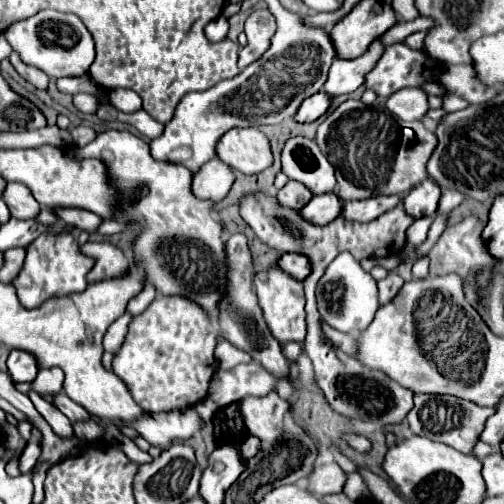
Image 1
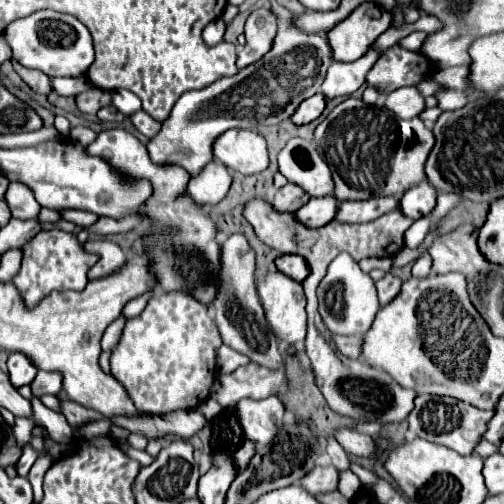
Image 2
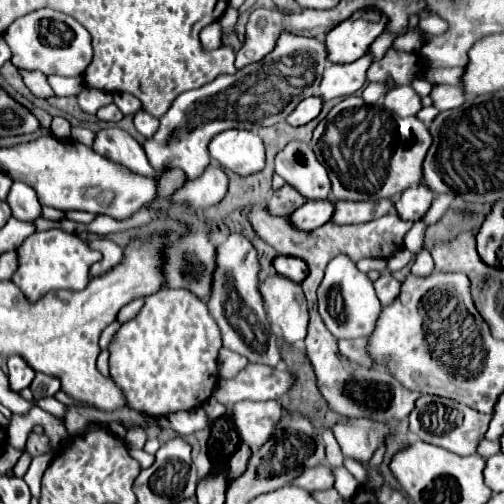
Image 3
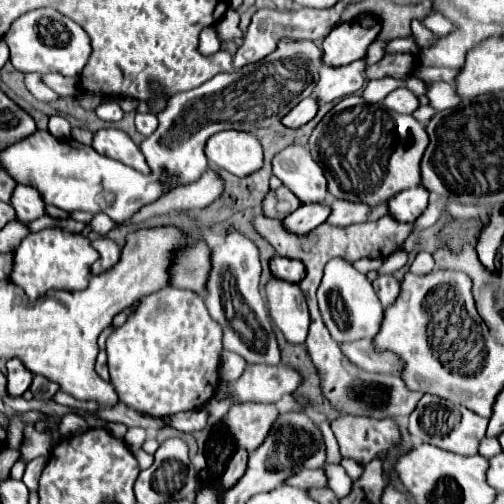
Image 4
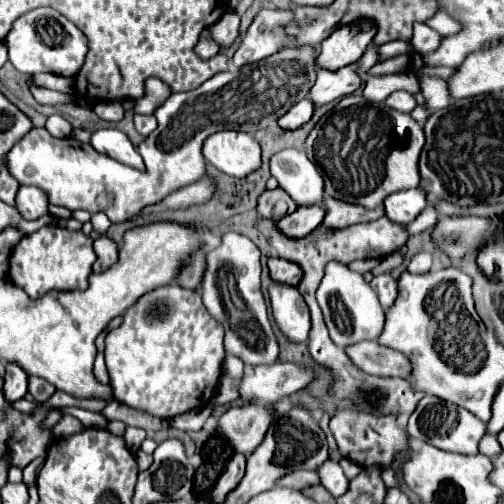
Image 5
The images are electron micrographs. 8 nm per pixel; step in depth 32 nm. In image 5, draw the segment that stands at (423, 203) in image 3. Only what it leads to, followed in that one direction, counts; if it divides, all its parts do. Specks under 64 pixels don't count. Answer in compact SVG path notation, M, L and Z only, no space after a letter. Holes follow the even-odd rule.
M422 188L402 190L384 200L386 216L398 224L410 224L424 208L426 208L426 192Z

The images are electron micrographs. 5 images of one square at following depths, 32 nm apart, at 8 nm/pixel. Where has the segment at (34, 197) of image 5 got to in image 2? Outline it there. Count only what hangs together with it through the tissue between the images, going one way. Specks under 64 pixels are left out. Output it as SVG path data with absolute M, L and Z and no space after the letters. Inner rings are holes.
M10 184L4 200L14 218L18 218L18 216L36 216L38 218L38 214L40 214L40 204L36 204L36 198L32 196L32 192L28 192L28 188L24 188L24 184Z

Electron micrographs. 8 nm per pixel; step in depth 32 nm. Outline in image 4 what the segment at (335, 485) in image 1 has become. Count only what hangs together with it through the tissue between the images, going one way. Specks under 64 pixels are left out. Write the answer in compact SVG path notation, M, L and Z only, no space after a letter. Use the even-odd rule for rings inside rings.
M316 468L316 470L298 472L296 476L288 478L286 484L296 486L296 488L304 488L304 490L310 490L310 488L326 488L328 486L328 478L324 474L324 468Z

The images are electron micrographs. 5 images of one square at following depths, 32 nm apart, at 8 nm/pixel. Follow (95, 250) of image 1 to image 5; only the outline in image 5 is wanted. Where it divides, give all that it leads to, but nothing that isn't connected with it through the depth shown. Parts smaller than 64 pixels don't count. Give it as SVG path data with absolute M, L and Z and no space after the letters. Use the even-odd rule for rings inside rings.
M100 236L98 240L94 240L94 250L98 254L98 260L92 266L94 272L104 272L118 260L118 246L106 236Z

